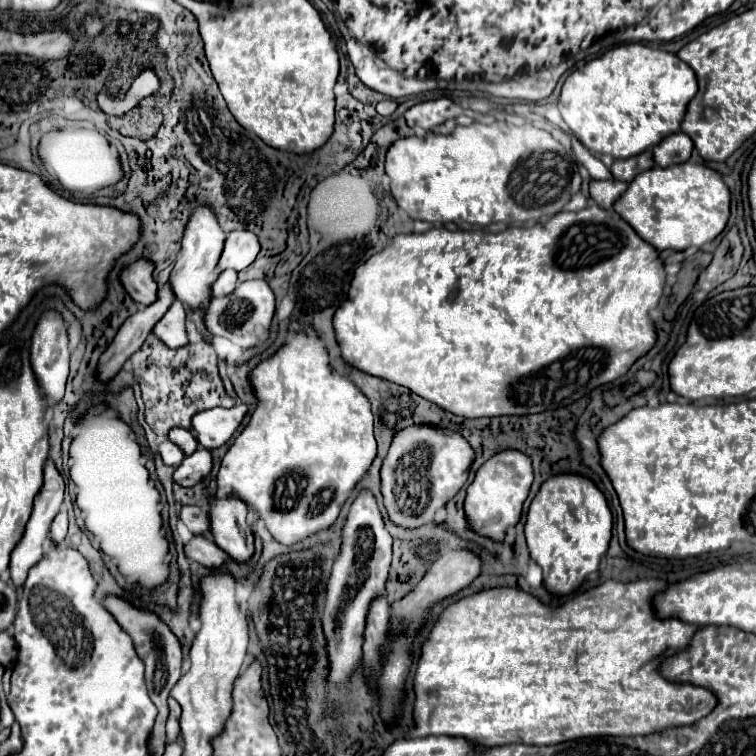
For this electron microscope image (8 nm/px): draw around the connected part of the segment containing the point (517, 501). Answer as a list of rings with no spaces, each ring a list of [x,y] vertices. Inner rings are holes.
[[[505,450],[489,458],[479,470],[475,480],[467,488],[465,498],[465,518],[467,526],[493,542],[503,542],[507,536],[507,528],[513,528],[523,512],[523,502],[529,496],[529,488],[533,482],[531,458],[517,450]]]

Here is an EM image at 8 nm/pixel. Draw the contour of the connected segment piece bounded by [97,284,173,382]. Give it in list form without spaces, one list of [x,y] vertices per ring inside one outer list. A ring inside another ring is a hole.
[[[165,284],[159,290],[159,300],[155,304],[135,312],[133,316],[129,316],[125,320],[125,324],[119,328],[113,342],[107,346],[107,350],[99,358],[99,364],[97,364],[99,382],[109,382],[111,378],[115,378],[119,374],[119,370],[123,368],[127,358],[133,356],[143,346],[143,342],[151,334],[153,326],[165,316],[165,312],[171,306],[171,300],[173,300],[171,288],[169,288],[169,284]]]

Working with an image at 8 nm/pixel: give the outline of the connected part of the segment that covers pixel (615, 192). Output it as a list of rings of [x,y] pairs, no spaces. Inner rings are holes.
[[[591,180],[589,184],[589,194],[595,200],[597,206],[609,210],[613,202],[627,190],[627,184],[621,184],[619,180]]]

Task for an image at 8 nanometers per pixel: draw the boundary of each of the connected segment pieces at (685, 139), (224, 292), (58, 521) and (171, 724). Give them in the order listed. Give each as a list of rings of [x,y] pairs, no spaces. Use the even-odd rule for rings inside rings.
[[[675,132],[667,136],[661,144],[653,148],[653,158],[659,166],[673,166],[673,164],[683,164],[689,160],[693,150],[693,142],[689,136],[683,132]]]
[[[225,270],[219,272],[217,282],[213,284],[213,294],[215,296],[229,296],[237,288],[237,272],[235,270]]]
[[[63,508],[59,512],[59,516],[55,516],[55,520],[51,524],[51,538],[55,538],[55,542],[61,544],[63,538],[65,538],[65,534],[67,534],[67,510]]]
[[[169,698],[169,720],[167,720],[167,742],[177,742],[179,740],[179,716],[181,716],[181,708],[179,702]]]

